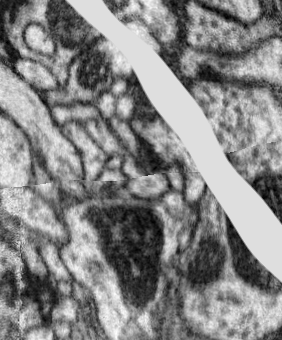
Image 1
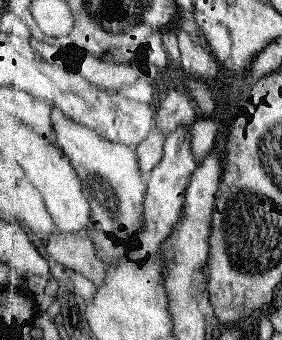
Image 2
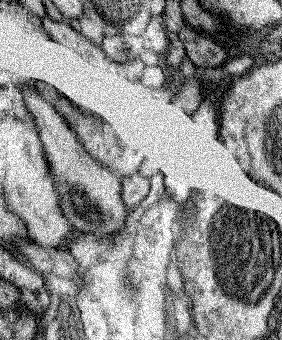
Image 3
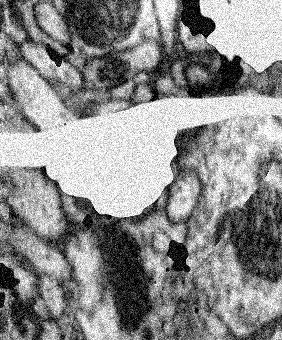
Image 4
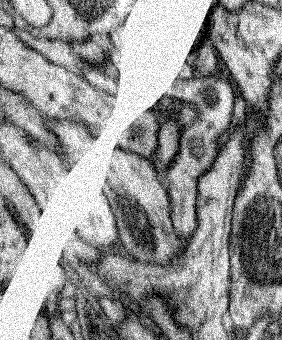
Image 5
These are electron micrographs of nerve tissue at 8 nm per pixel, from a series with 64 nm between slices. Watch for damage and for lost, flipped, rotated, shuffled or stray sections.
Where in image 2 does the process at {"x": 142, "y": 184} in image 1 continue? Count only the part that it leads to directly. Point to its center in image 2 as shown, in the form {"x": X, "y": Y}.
{"x": 150, "y": 152}

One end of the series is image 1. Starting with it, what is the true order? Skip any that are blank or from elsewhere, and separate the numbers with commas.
1, 4, 3, 2, 5

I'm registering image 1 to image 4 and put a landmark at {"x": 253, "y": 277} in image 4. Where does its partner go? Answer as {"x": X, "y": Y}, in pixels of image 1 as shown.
{"x": 250, "y": 289}

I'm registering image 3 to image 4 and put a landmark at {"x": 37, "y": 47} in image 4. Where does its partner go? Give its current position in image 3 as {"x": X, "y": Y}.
{"x": 56, "y": 25}

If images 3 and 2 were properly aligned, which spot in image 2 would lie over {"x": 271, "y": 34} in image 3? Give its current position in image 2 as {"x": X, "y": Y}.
{"x": 267, "y": 47}

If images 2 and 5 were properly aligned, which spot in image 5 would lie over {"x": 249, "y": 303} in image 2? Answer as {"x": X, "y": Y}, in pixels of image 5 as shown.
{"x": 261, "y": 315}

